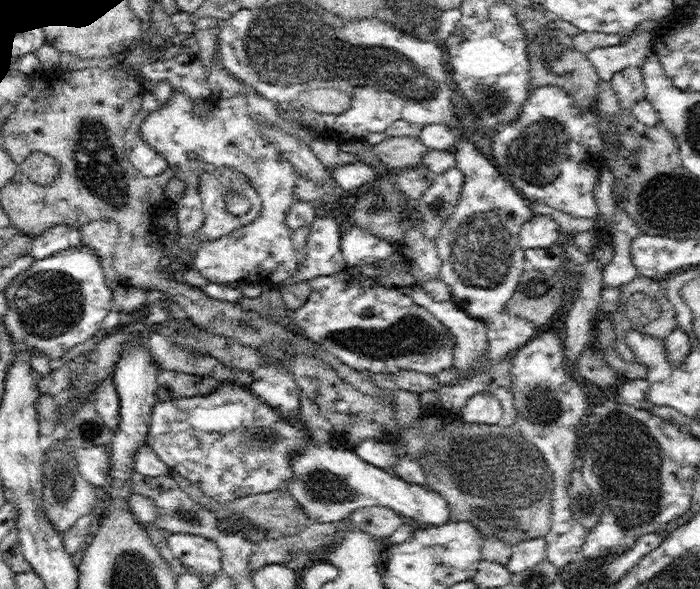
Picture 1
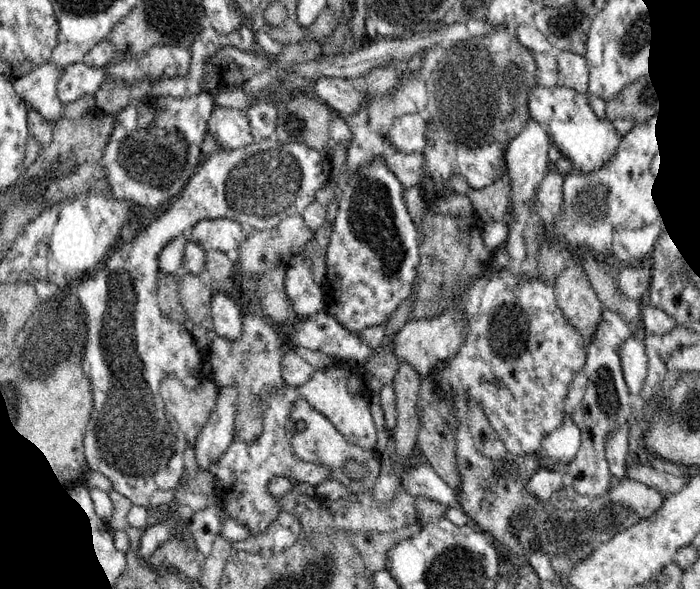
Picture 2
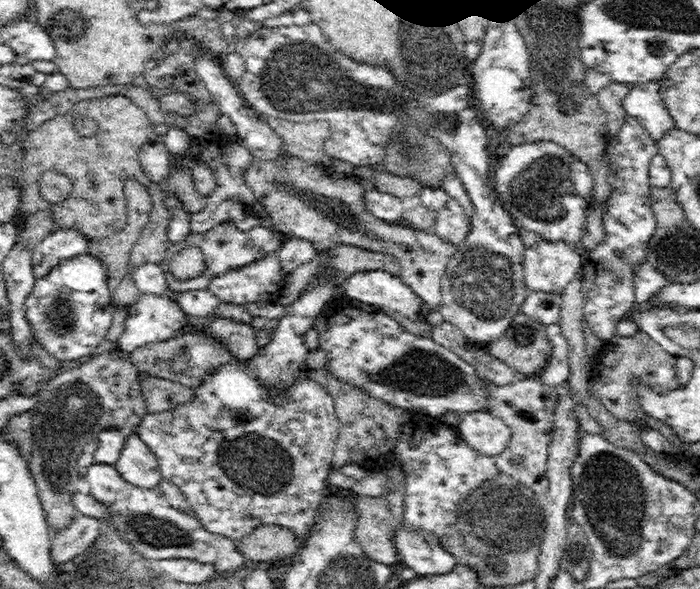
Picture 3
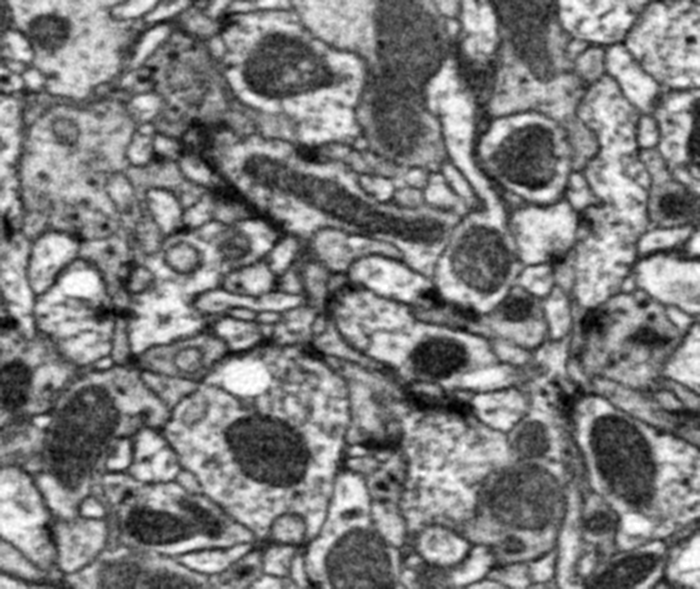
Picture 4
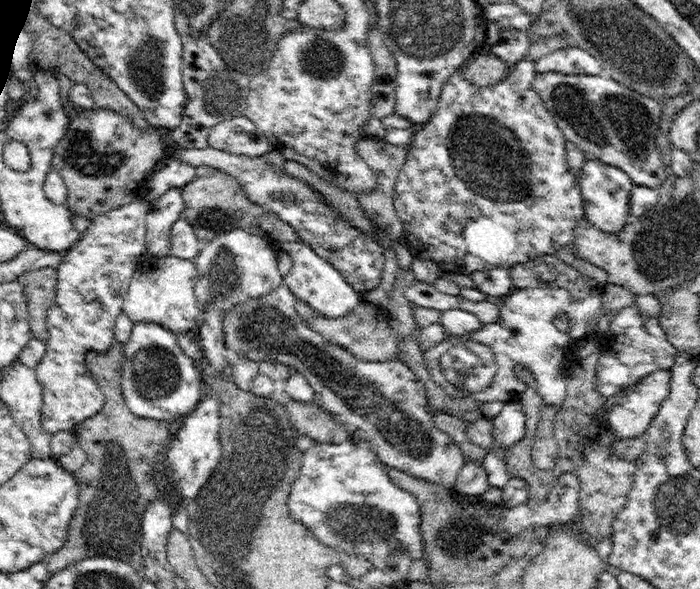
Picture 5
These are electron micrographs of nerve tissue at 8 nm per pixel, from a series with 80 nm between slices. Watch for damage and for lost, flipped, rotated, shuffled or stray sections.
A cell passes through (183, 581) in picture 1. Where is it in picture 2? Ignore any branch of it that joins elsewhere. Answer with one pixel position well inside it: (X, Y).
(696, 357)

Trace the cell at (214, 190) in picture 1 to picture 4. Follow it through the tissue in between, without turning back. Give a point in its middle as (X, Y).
(167, 313)

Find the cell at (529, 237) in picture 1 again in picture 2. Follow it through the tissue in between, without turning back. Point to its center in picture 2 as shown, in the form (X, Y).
(229, 126)

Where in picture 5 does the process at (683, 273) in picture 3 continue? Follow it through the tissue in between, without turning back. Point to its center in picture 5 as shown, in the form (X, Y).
(39, 284)

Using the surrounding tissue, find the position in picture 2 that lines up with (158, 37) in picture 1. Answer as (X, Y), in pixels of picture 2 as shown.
(171, 559)

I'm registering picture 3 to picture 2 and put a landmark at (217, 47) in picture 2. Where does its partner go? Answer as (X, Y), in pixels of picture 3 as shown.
(629, 280)

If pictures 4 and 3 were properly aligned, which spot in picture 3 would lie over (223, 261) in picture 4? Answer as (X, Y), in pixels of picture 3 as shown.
(227, 265)

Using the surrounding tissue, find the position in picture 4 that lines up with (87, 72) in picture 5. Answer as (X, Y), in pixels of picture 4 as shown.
(679, 426)

